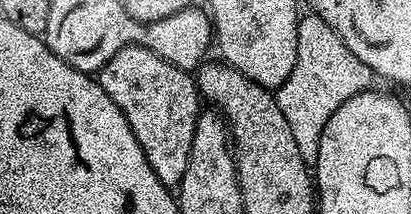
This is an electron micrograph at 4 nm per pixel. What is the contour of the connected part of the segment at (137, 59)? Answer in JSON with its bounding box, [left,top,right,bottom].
[97,44,200,186]

